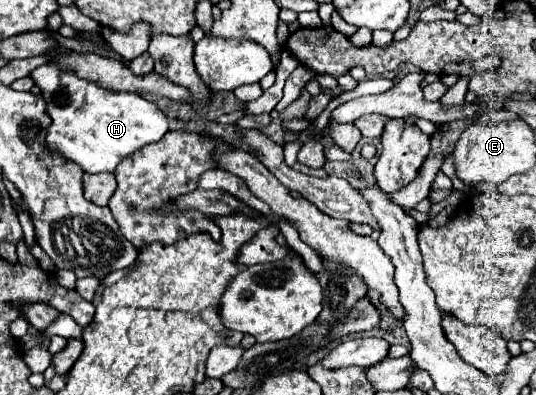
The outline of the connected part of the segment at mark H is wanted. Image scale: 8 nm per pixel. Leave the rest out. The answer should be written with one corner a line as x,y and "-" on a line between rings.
52,63
36,67
30,77
40,87
52,119
46,135
48,149
80,165
84,173
114,173
120,161
168,133
168,117
138,93
108,91
92,81
76,79
72,71
62,71

